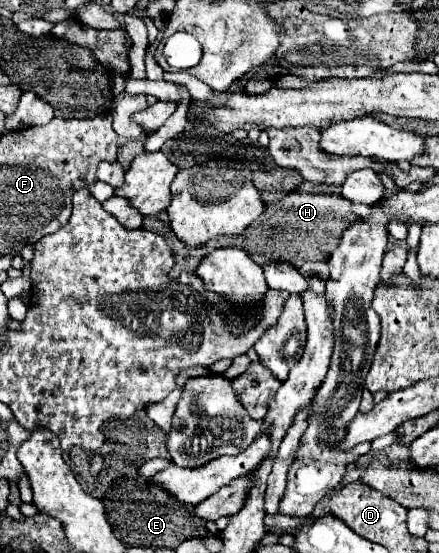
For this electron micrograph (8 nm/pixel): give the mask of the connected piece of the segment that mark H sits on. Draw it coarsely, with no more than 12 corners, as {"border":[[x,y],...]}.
{"border":[[257,170],[277,190],[239,236],[173,250],[195,272],[223,246],[257,264],[327,260],[359,218],[339,194],[311,192],[297,170]]}

